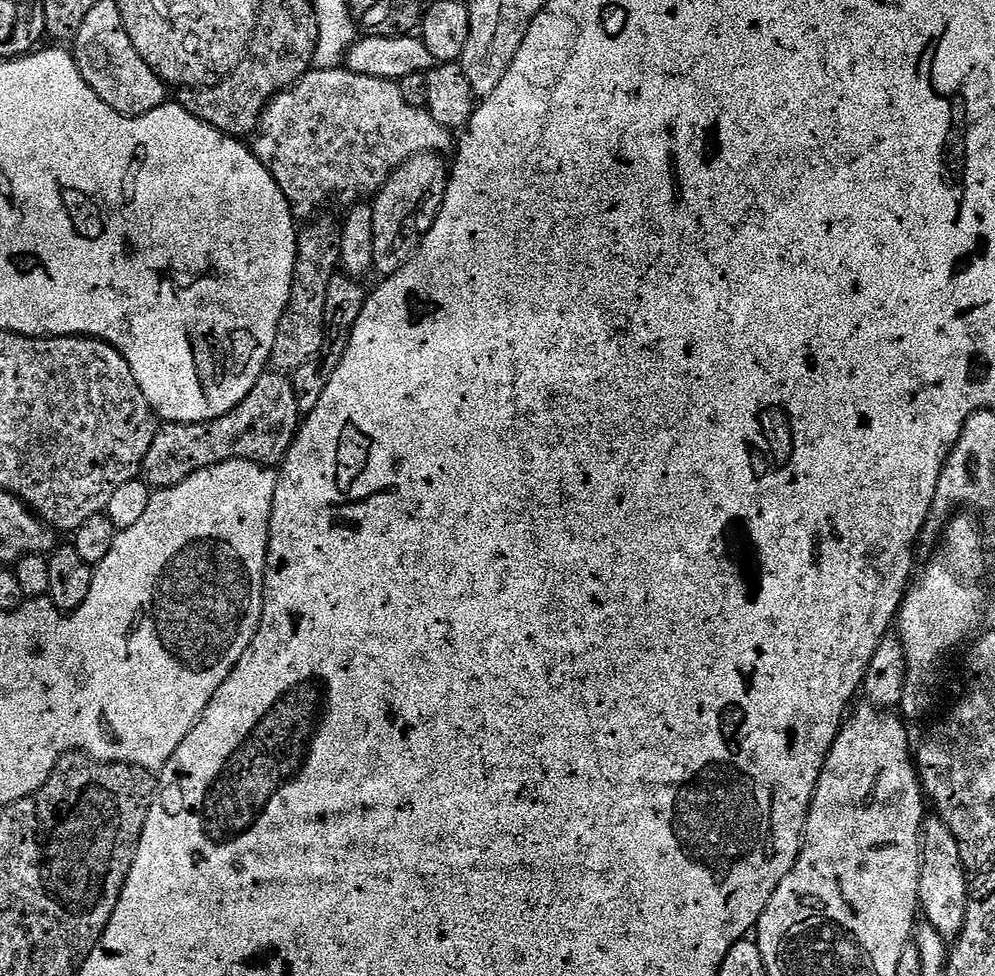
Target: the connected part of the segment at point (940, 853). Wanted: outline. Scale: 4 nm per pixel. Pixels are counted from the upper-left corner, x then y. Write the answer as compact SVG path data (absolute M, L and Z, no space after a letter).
M937 816L929 817L924 823L921 843L920 857L920 906L919 911L923 919L930 925L938 929L943 934L945 940L952 942L960 935L966 922L968 913L968 898L970 895L970 884L968 888L970 873L965 868L961 858L961 851L958 842L954 839L954 834L950 833L950 828L946 826L943 819Z

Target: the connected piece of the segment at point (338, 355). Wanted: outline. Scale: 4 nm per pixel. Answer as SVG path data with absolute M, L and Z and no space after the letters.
M338 274L330 278L330 290L326 290L326 322L322 350L290 376L294 386L294 398L298 398L298 410L301 414L306 414L314 410L314 406L318 406L318 401L322 399L322 390L326 390L326 382L330 382L338 362L342 362L346 354L346 346L354 330L354 322L358 322L358 314L362 314L366 295L366 288L360 284L363 283L359 279L347 274Z

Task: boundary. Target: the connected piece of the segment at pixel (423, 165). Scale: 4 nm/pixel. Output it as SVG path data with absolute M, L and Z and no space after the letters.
M440 154L415 156L392 175L379 192L375 193L370 207L374 214L373 269L381 277L393 276L403 264L415 257L424 235L431 230L438 210L448 189L449 165Z

